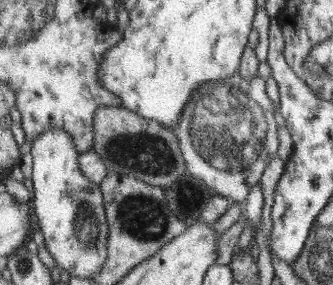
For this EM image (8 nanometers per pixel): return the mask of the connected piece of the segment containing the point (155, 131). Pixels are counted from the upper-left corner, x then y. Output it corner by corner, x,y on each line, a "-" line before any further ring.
101,107
95,113
95,144
92,148
107,165
108,172
130,175
151,185
160,187
176,184
182,176
188,176
187,160
180,150
179,136
170,127
163,127
125,109

